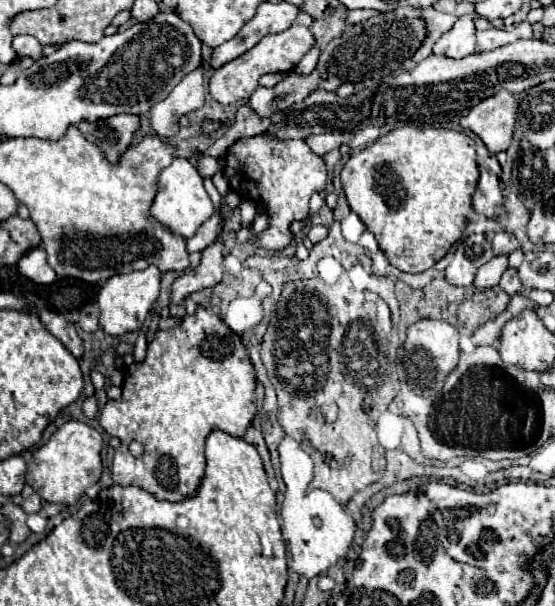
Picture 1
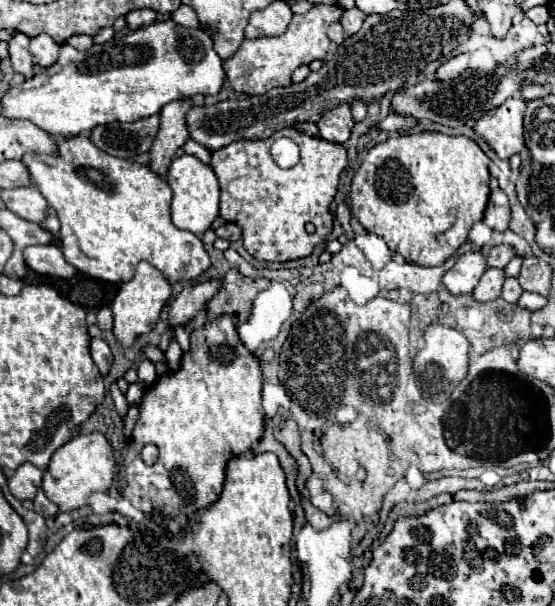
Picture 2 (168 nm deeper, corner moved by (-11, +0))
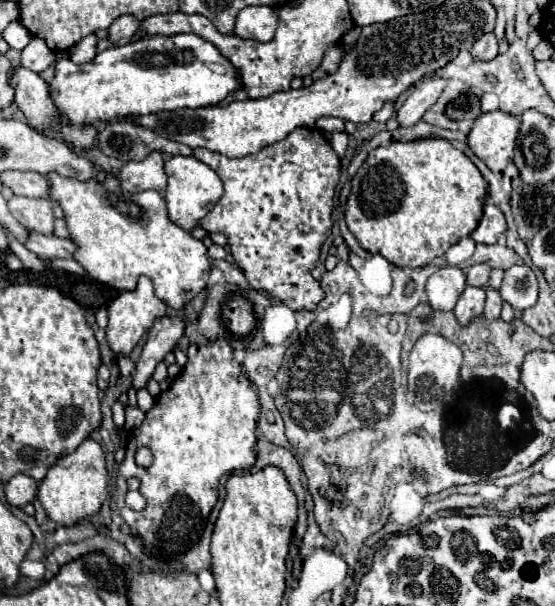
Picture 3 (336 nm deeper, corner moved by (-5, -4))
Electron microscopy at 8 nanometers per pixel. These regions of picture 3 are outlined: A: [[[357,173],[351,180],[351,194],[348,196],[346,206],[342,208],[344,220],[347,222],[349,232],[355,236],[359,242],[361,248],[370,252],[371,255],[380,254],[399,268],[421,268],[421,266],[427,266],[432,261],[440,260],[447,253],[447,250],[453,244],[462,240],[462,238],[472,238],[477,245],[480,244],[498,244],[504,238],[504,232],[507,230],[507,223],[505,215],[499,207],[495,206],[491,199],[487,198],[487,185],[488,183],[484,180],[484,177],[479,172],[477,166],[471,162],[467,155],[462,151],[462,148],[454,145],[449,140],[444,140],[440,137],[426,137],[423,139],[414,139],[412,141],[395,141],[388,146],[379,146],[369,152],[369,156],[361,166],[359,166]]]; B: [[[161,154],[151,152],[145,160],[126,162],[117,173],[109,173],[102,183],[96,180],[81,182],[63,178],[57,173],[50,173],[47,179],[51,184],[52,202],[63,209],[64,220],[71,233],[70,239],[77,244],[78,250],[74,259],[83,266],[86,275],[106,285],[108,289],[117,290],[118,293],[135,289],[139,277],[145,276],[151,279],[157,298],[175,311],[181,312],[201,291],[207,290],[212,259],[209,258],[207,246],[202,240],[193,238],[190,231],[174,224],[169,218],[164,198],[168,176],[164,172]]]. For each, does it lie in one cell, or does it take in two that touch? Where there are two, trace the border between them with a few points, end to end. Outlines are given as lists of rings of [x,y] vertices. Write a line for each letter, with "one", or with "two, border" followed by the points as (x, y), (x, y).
A: two, border (487, 198), (483, 202), (482, 214), (478, 224), (469, 234), (470, 236)
B: two, border (117, 173), (119, 185), (123, 190), (139, 192), (152, 188), (163, 193)

